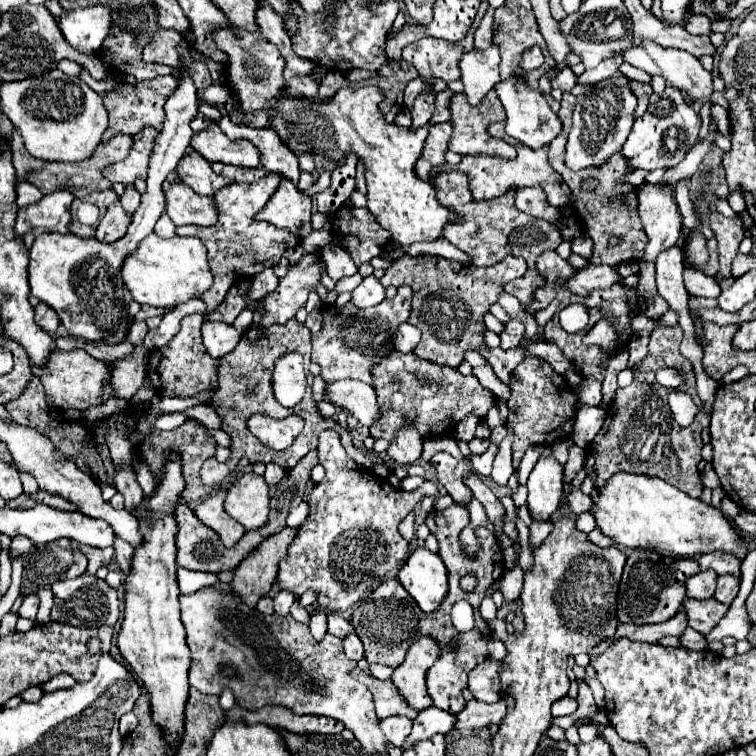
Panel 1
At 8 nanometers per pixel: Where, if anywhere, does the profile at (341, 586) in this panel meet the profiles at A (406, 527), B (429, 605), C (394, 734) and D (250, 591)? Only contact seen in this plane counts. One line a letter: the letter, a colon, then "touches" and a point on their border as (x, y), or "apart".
A: touches (398, 528)
B: touches (403, 564)
C: apart
D: touches (284, 555)

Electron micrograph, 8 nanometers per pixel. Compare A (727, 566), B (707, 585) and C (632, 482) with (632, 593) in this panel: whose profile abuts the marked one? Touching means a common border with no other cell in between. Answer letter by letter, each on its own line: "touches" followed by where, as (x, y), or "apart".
A: touches (698, 564)
B: touches (686, 581)
C: touches (665, 553)

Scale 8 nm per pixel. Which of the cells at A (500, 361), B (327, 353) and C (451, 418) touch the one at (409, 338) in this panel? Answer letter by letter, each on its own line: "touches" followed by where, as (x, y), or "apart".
A: apart
B: touches (395, 333)
C: touches (402, 352)

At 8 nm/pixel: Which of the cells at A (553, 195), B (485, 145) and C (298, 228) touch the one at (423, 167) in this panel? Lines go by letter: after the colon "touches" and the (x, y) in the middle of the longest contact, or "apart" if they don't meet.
A: touches (434, 168)
B: touches (451, 134)
C: apart

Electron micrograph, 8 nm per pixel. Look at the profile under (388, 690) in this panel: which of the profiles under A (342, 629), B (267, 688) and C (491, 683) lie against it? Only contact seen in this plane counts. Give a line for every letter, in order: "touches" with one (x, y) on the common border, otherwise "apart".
A: apart
B: touches (367, 690)
C: apart

